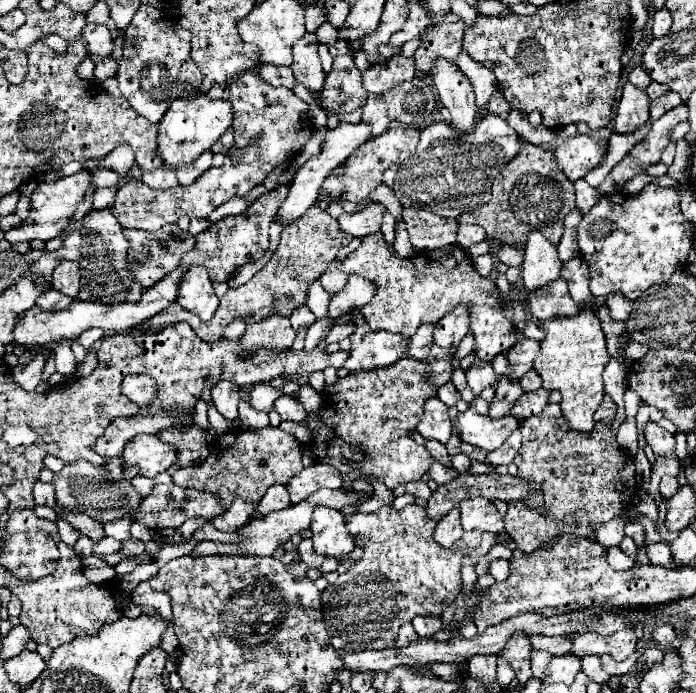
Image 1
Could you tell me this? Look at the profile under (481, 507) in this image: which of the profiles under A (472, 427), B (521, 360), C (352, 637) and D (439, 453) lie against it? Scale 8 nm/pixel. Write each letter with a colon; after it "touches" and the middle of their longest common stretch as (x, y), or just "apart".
A: apart
B: apart
C: touches (483, 530)
D: apart

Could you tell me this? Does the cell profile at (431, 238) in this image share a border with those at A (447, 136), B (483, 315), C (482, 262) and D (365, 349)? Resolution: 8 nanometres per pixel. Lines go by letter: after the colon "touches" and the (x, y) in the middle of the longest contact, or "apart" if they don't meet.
A: touches (430, 210)
B: touches (439, 248)
C: apart
D: apart

